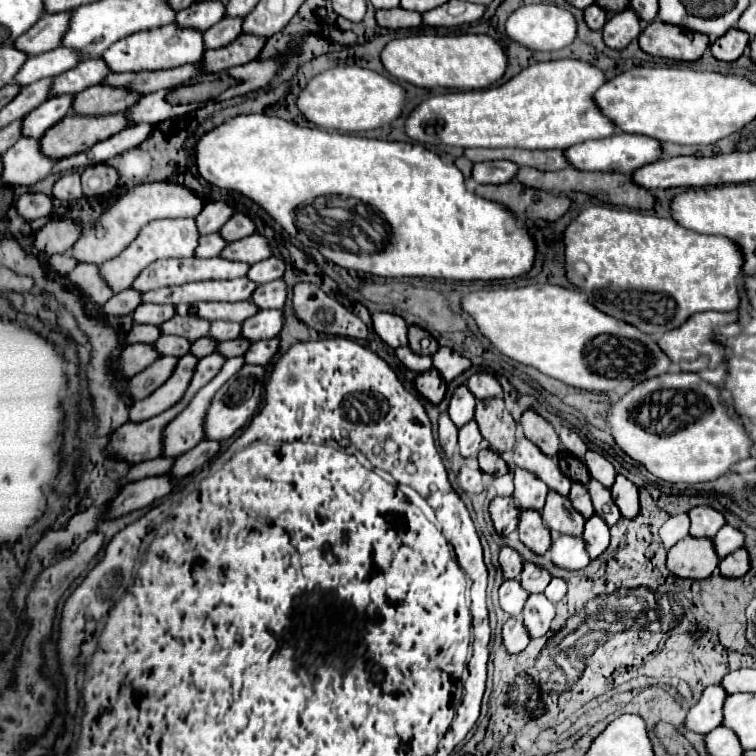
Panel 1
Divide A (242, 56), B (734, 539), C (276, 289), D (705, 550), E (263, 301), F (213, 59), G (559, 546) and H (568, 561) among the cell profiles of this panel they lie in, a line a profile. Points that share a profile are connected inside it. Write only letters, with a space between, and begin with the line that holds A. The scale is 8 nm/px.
A F
B
C E
D
G H

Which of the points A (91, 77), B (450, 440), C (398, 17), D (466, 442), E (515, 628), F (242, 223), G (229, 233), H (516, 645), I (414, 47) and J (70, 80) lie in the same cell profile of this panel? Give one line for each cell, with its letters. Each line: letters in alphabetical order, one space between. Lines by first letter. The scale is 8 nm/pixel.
A J
B
C
D
E H
F G
I

